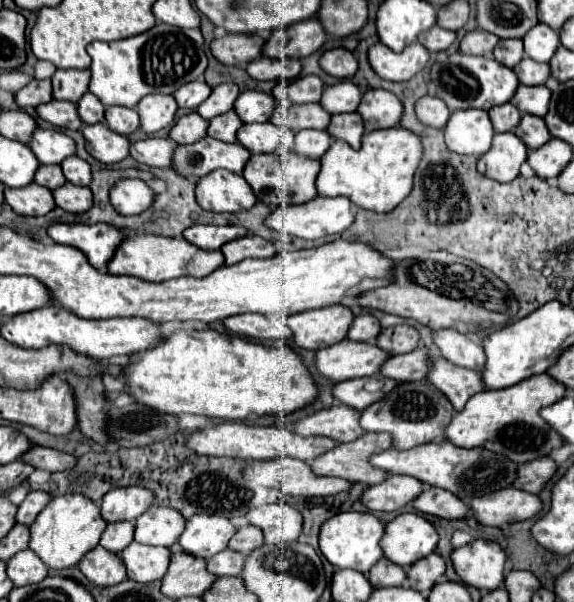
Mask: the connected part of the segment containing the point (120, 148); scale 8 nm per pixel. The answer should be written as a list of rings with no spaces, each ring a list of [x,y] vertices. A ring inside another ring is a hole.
[[[105,123],[87,125],[83,129],[87,151],[101,163],[111,165],[129,155],[129,139],[111,131]]]

